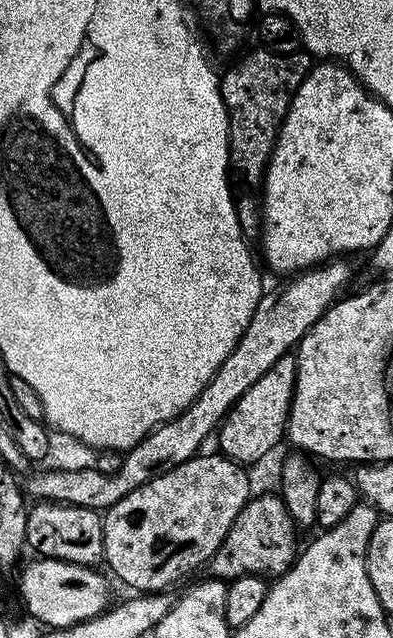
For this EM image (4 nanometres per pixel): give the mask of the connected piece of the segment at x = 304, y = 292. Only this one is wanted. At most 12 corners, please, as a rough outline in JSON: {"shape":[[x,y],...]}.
{"shape":[[342,259],[263,296],[180,416],[114,474],[29,474],[29,496],[105,511],[199,456],[229,409],[287,356],[350,281]]}

